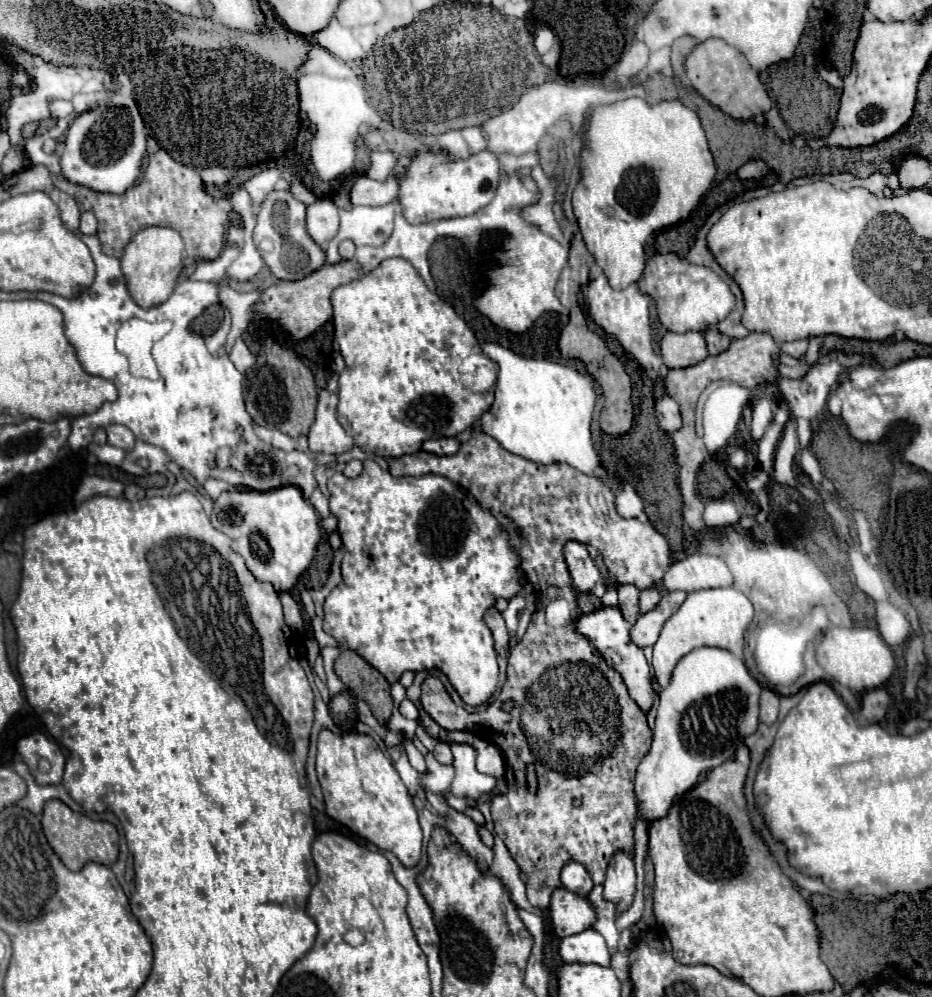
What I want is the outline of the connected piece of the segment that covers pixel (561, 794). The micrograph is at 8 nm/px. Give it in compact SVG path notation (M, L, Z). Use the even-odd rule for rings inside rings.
M567 585L567 586L566 586L566 587L568 587L568 589L566 589L566 591L564 591L564 593L560 593L560 595L562 595L562 597L560 597L560 599L566 599L566 601L568 601L568 605L570 605L570 611L572 611L572 619L570 619L570 621L568 621L568 623L566 623L566 625L562 625L562 627L558 627L558 629L554 629L554 627L550 627L550 625L548 625L548 623L546 623L546 617L544 617L544 613L542 613L542 609L544 609L544 607L542 607L542 599L540 599L540 603L538 603L538 605L540 605L540 609L538 609L538 611L536 611L536 613L534 613L534 617L532 617L532 621L530 621L530 625L528 625L528 629L526 629L526 635L524 635L524 637L522 637L522 641L520 641L520 643L518 643L518 645L516 645L516 647L512 647L512 651L510 651L510 657L508 657L508 683L506 683L506 685L504 685L504 687L502 687L502 691L500 691L500 695L498 695L498 699L496 699L496 701L492 701L492 705L490 705L490 709L488 709L488 711L484 711L484 717L486 717L486 713L488 713L488 727L486 727L486 725L484 725L484 727L482 727L482 713L468 713L468 711L466 711L466 709L464 709L464 707L458 707L458 705L456 705L456 703L454 703L454 701L452 701L452 699L450 699L450 695L448 695L448 691L446 691L446 687L444 687L444 685L442 685L442 681L440 681L440 679L438 679L438 677L428 677L428 679L426 679L426 681L424 681L424 685L422 685L422 705L424 705L424 711L428 711L428 715L432 715L432 719L434 719L434 721L436 721L436 723L438 723L438 725L440 725L440 727L444 727L444 729L446 729L446 731L454 731L454 729L460 729L460 731L470 731L470 733L474 733L474 735L476 735L476 737L480 737L480 739L484 739L484 737L488 737L488 741L492 741L492 743L494 743L494 745L496 745L496 747L500 747L500 751L502 751L502 755L504 755L504 757L506 757L506 759L504 759L504 761L506 761L506 773L504 773L504 779L506 779L506 783L508 783L508 793L506 793L506 795L496 795L496 797L494 797L494 799L492 799L492 801L490 801L490 811L492 811L492 819L494 819L494 829L496 829L496 835L498 835L498 837L500 837L500 839L502 839L502 841L504 841L504 843L506 843L506 847L508 847L508 851L510 851L510 855L512 855L512 859L514 859L514 861L516 861L516 863L518 863L518 867L520 867L520 871L524 871L524 875L526 875L526 895L528 895L528 901L530 901L530 903L532 903L532 905L534 905L534 907L538 907L538 909L548 909L548 905L550 905L550 895L552 895L552 891L554 891L554 889L556 889L556 887L560 887L560 871L562 871L562 867L564 867L564 865L566 865L566 863L568 863L568 861L576 861L576 863L582 863L582 865L584 865L584 867L586 867L586 871L588 871L588 873L590 873L590 877L592 877L592 881L594 881L594 885L602 885L602 883L604 883L604 877L606 877L606 869L608 869L608 863L610 863L610 859L612 859L612 857L614 857L614 853L616 853L616 851L624 851L624 853L626 853L626 855L634 855L634 825L636 825L636 813L638 813L638 801L636 801L636 793L634 793L634 775L636 775L636 767L638 767L638 763L640 763L640 761L642 761L642 759L643 759L643 758L644 758L644 757L645 757L645 756L646 756L646 755L640 755L640 759L630 759L630 757L624 757L624 755L616 755L616 747L620 747L620 743L619 743L619 746L616 746L616 745L618 745L618 737L620 737L620 735L616 735L616 715L618 715L618 719L620 719L620 709L618 709L618 707L616 707L616 695L612 695L612 689L614 689L614 685L616 685L616 683L612 683L612 681L610 681L610 679L614 679L614 677L612 677L612 675L618 675L618 673L616 673L616 671L614 671L614 669L612 669L612 667L608 667L608 665L606 665L606 661L604 661L604 659L602 659L602 655L600 655L600 653L598 653L598 651L596 651L596 649L594 649L594 647L592 647L592 645L590 645L590 643L588 643L588 641L586 641L586 639L584 639L584 637L582 637L582 635L578 635L578 633L576 633L576 631L574 631L574 624L573 624L573 622L574 622L574 621L575 621L575 620L576 620L576 617L578 617L578 615L579 615L579 614L580 614L580 610L579 610L579 608L578 608L578 606L577 606L577 602L576 602L576 591L575 591L575 590L574 590L574 589L573 589L573 587L572 587L572 586L571 586L571 585ZM588 663L592 663L592 665L596 665L596 667L600 667L600 671L604 671L604 675L606 675L606 679L608 679L608 681L610 681L610 685L612 685L612 687L608 687L608 681L606 681L606 679L604 679L604 675L602 675L602 673L600 673L600 671L596 671L596 669L594 669L594 667L588 667ZM524 703L526 703L526 711L528 711L528 715L526 715L526 719L528 719L528 721L526 721L526 723L522 723L522 725L520 725L520 721L522 721L522 719L520 719L520 715L522 715L522 707L524 707Z

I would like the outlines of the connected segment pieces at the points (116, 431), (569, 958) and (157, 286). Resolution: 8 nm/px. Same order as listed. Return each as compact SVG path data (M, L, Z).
M110 425L110 427L106 429L106 433L108 433L108 443L114 445L114 447L132 449L134 443L136 443L134 433L132 433L128 427L124 427L124 425Z
M588 927L576 935L568 935L560 941L560 955L566 963L600 963L610 965L610 953L606 949L604 937Z
M146 227L144 231L140 231L128 243L122 255L122 271L128 281L128 291L132 299L144 309L162 305L172 295L176 279L182 273L182 257L184 257L184 241L176 229Z

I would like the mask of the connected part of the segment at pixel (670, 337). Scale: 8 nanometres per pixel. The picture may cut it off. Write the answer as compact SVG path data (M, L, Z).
M688 331L688 333L666 333L660 341L662 359L668 369L692 367L708 357L704 333Z

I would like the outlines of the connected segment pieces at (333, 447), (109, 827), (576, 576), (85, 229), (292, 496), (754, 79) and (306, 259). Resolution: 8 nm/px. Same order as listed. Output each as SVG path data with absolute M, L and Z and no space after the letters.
M320 389L316 421L308 433L310 451L340 455L354 445L352 437L344 431L344 427L336 419L336 405L338 405L338 395Z
M54 799L44 805L42 815L42 829L44 835L54 849L54 853L62 859L62 863L70 871L80 871L84 863L96 861L102 865L112 865L118 857L118 831L112 823L106 821L90 821L86 817L80 817L80 813L74 813L68 805Z
M568 541L564 545L564 559L566 559L574 587L578 591L590 591L600 579L600 571L590 559L586 547L578 541Z
M82 213L82 217L80 217L80 233L96 235L96 229L98 229L96 217L92 213Z
M280 487L272 489L266 493L252 491L252 489L242 489L242 491L226 491L214 501L214 511L212 511L212 525L214 529L222 531L232 539L232 549L240 553L246 561L246 567L254 573L256 579L268 581L276 587L278 593L290 591L296 579L308 569L316 545L322 537L320 529L320 519L314 511L314 507L304 499L302 491L298 487Z
M708 39L700 43L686 59L686 75L692 87L706 101L720 107L724 113L728 113L734 119L750 119L774 107L762 81L758 79L758 73L750 67L746 57L736 47L724 43L722 39Z
M290 191L268 193L258 213L254 241L262 253L264 263L278 279L286 279L286 281L302 279L304 275L310 275L312 271L320 269L326 263L324 251L310 239L306 231L306 205L296 201L290 195Z

